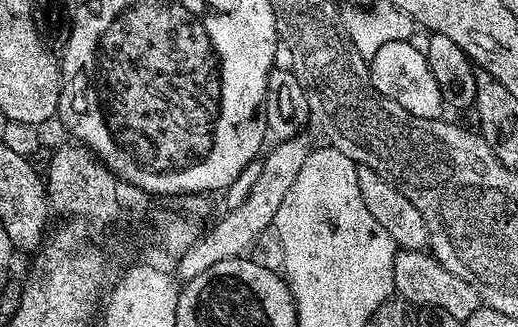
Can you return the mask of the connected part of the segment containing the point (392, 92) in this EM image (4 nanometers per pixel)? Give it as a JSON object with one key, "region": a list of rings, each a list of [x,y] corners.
{"region":[[[391,39],[376,49],[375,56],[370,56],[369,66],[371,83],[384,99],[392,99],[397,105],[401,105],[401,109],[413,113],[413,117],[438,119],[444,114],[441,89],[433,78],[433,69],[429,69],[427,53],[422,46],[414,47],[403,39]]]}

